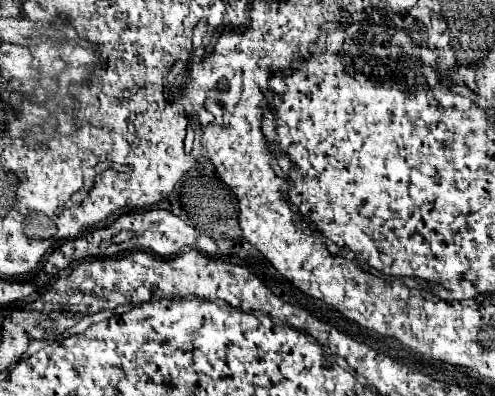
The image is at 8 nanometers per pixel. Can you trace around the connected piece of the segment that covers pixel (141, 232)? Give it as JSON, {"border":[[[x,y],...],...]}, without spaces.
{"border":[[[159,208],[141,210],[141,212],[135,210],[135,212],[119,216],[113,224],[109,224],[105,228],[91,230],[87,236],[79,236],[79,238],[63,242],[57,250],[53,250],[53,254],[45,262],[43,274],[51,272],[53,268],[63,270],[71,262],[87,258],[87,256],[115,256],[117,252],[123,252],[123,250],[151,250],[157,256],[171,256],[185,246],[197,246],[201,252],[207,252],[207,254],[217,252],[217,244],[211,238],[199,234],[199,230],[187,226],[181,218],[177,218],[169,210],[159,210]]]}

